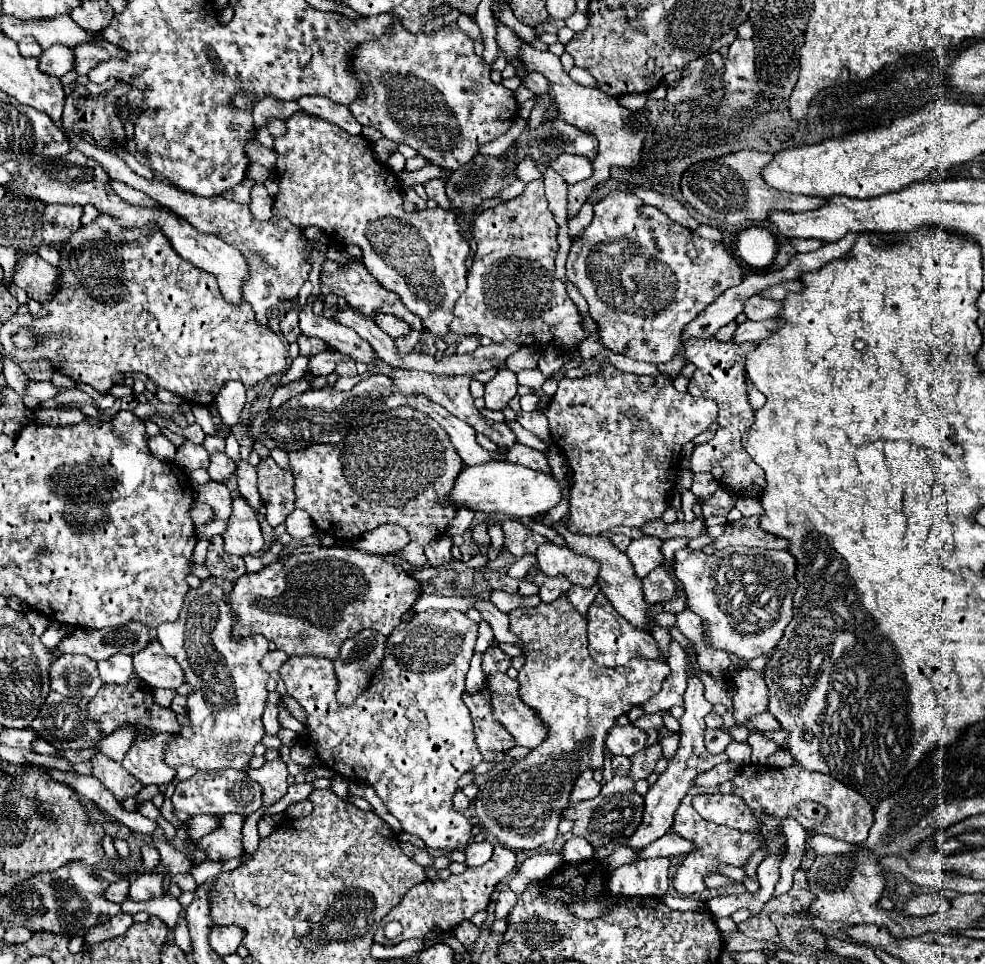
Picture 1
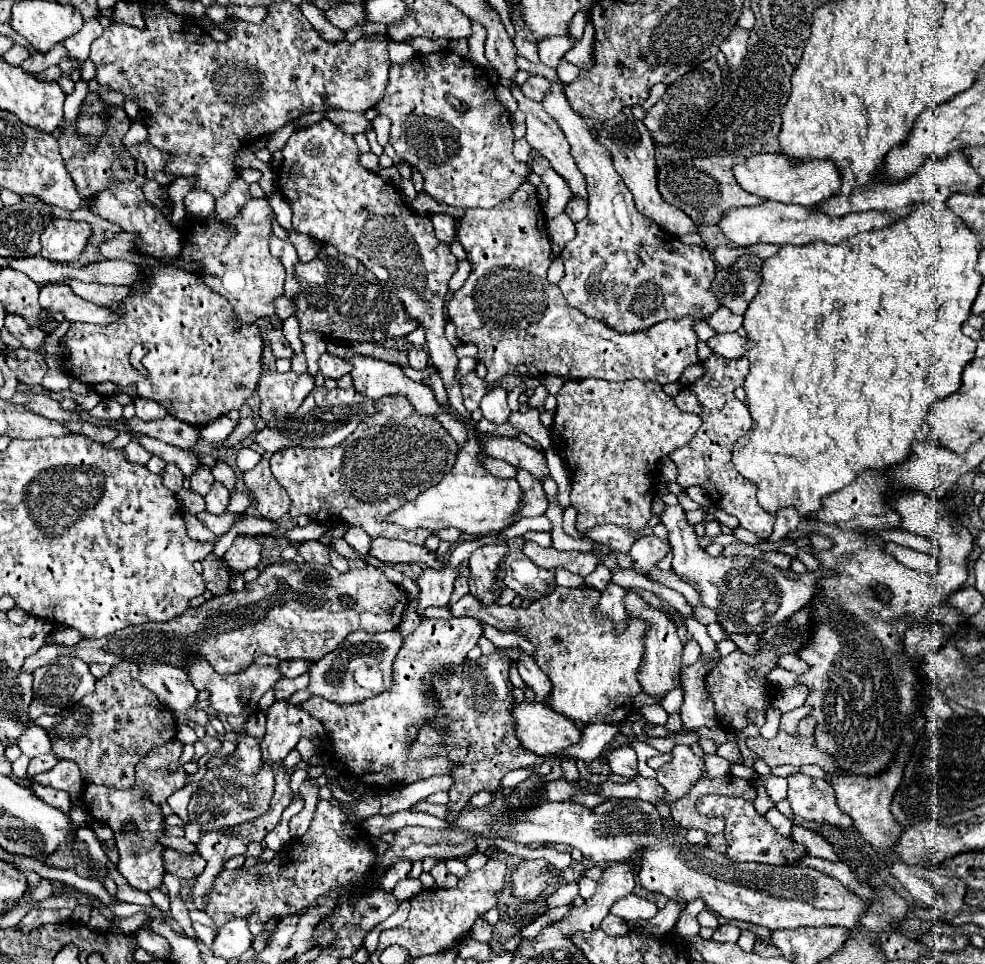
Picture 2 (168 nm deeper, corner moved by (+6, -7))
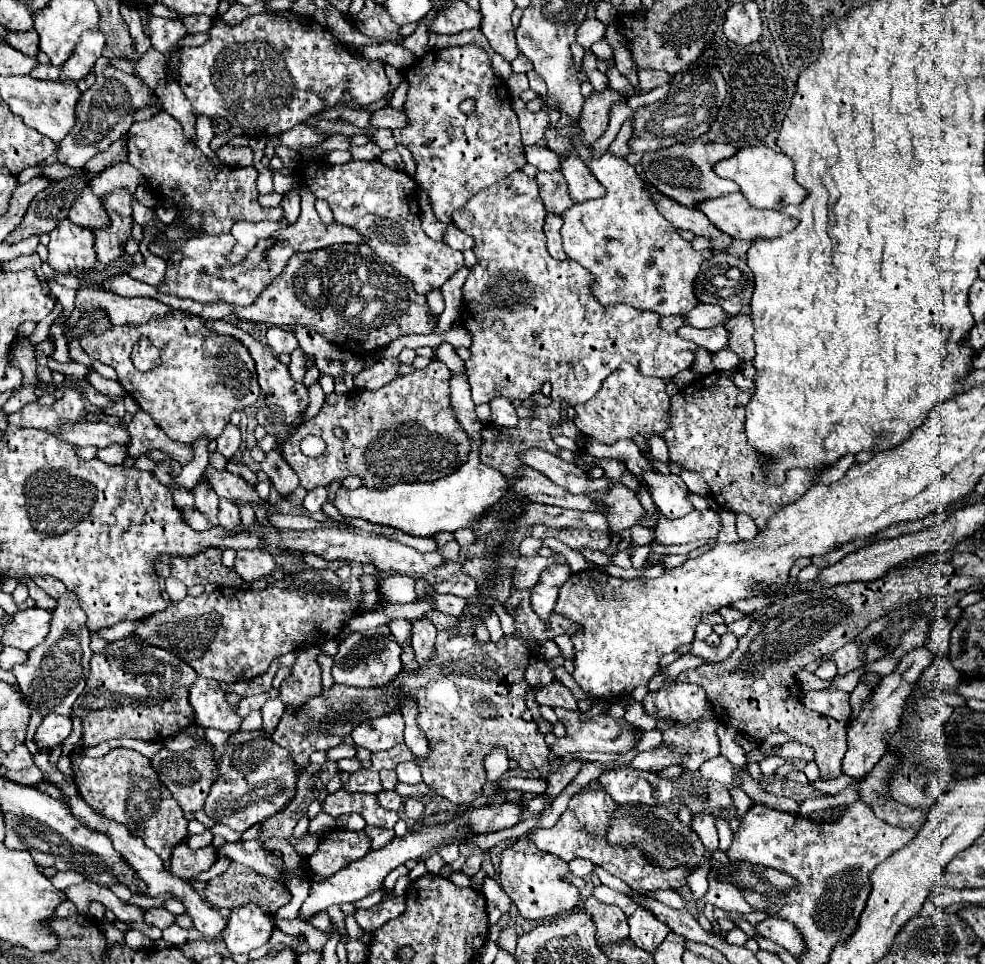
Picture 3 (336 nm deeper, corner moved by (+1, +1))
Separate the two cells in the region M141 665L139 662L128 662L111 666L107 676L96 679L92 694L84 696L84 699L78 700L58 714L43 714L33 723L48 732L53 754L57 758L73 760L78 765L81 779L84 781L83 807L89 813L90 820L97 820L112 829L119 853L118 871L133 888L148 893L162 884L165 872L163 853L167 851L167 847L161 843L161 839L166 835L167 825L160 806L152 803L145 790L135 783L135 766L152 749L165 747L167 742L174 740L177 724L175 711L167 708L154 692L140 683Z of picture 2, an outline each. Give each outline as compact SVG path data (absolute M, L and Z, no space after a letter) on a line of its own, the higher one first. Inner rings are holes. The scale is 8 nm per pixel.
M128 662L111 666L107 676L96 679L92 694L58 714L43 714L33 722L50 735L52 751L57 758L73 760L78 765L84 783L117 789L132 787L136 764L152 749L165 747L176 736L175 711L140 683L141 665Z
M91 782L84 783L82 795L83 807L89 813L90 820L106 824L114 832L119 853L117 868L133 888L147 892L159 888L162 884L165 868L163 853L167 847L161 843L166 835L167 825L160 806L152 803L145 790L136 783L126 789L117 789L108 785Z

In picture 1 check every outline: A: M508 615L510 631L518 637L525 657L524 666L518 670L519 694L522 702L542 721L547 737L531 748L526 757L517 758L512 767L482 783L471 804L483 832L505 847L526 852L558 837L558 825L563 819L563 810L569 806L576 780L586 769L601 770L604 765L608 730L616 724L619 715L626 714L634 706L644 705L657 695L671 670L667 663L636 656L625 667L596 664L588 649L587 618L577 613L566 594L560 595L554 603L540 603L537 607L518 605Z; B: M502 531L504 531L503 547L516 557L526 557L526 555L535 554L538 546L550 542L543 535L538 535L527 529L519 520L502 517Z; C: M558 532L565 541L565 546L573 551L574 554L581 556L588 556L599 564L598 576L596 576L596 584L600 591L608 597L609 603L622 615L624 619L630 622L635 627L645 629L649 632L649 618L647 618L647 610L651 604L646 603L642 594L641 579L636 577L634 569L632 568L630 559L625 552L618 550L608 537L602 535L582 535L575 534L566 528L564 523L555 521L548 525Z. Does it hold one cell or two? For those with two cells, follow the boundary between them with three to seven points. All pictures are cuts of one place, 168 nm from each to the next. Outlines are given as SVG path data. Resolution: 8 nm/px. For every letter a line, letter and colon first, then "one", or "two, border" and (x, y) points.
A: one
B: one
C: one

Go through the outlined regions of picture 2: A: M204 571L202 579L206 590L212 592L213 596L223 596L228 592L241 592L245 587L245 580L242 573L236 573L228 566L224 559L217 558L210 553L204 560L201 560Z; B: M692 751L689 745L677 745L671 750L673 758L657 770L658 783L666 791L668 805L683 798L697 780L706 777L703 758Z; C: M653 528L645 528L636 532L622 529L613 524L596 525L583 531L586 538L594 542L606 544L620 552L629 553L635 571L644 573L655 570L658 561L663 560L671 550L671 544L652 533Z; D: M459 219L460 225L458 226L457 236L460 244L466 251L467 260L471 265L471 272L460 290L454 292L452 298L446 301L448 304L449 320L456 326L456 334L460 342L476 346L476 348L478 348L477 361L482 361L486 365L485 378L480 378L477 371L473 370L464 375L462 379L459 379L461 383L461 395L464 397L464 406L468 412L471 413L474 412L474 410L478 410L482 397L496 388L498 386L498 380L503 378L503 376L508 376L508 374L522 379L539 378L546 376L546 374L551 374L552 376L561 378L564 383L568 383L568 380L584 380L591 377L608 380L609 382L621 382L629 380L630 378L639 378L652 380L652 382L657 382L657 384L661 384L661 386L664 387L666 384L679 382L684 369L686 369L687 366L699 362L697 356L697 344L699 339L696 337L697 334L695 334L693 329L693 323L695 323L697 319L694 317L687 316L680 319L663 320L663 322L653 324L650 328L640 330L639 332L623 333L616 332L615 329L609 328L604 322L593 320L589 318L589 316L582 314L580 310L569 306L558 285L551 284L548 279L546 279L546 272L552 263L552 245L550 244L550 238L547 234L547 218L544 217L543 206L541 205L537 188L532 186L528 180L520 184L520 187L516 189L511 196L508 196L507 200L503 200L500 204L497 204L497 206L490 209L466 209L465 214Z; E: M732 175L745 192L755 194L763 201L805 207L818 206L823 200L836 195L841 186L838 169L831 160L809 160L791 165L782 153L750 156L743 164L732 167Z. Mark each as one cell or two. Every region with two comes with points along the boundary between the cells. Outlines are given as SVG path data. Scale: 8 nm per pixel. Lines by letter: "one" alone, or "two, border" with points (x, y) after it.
A: one
B: one
C: two, border (652, 533), (641, 535), (629, 548), (629, 552)
D: one
E: one

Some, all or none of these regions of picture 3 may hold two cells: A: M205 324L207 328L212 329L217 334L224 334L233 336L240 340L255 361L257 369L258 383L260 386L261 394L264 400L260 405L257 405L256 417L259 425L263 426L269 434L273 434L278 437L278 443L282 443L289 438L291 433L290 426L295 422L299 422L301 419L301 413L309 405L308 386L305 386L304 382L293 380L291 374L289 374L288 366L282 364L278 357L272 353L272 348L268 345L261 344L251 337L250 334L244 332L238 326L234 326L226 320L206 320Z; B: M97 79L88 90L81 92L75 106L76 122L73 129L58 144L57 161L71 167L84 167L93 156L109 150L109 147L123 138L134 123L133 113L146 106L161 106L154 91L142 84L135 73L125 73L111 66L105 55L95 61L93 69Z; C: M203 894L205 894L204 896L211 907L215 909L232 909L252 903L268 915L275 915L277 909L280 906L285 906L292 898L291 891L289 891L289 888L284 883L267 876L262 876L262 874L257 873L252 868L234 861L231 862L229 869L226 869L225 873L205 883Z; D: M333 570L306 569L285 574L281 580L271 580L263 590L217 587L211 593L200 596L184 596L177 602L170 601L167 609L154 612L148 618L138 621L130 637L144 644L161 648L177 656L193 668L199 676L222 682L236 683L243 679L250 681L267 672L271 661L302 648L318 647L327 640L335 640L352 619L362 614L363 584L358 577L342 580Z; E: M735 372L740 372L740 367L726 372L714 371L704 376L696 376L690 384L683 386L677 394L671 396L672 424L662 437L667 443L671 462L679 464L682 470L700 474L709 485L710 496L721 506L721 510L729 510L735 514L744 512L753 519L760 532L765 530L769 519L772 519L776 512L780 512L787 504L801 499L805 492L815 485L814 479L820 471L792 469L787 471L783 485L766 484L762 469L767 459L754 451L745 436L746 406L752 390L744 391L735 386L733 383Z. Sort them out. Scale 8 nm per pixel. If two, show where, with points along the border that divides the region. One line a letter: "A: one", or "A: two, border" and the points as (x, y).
A: one
B: one
C: one
D: one
E: one

